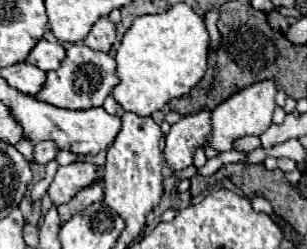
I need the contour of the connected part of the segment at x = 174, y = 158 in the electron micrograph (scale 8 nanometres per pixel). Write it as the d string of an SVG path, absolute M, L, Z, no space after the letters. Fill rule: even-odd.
M203 109L195 115L181 117L179 123L171 125L165 141L165 159L169 167L179 173L193 165L193 149L205 143L205 137L211 133L211 111Z

